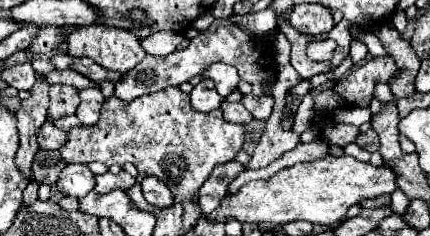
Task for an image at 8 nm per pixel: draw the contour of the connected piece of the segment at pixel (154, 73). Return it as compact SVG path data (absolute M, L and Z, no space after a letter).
M214 19L214 23L210 25L210 29L202 31L200 35L196 35L194 39L190 39L190 45L182 51L174 51L168 57L152 57L146 55L144 61L134 67L132 71L124 73L122 81L118 81L114 95L118 95L122 101L132 101L140 95L152 93L152 91L162 91L170 85L178 87L184 81L190 81L196 75L202 75L202 71L206 71L210 65L214 63L228 63L234 65L242 77L242 81L248 81L256 95L266 95L270 93L272 85L276 83L276 59L272 57L272 51L268 49L268 53L258 51L258 47L264 45L264 39L256 39L254 35L246 33L244 29L240 29L236 23L232 23L230 19Z

